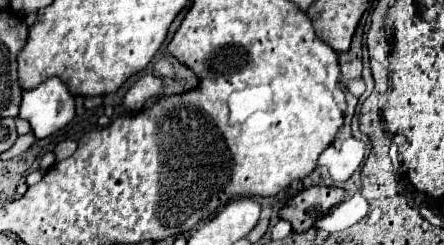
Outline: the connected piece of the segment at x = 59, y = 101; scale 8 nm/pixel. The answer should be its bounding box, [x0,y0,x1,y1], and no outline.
[19,77,75,139]

